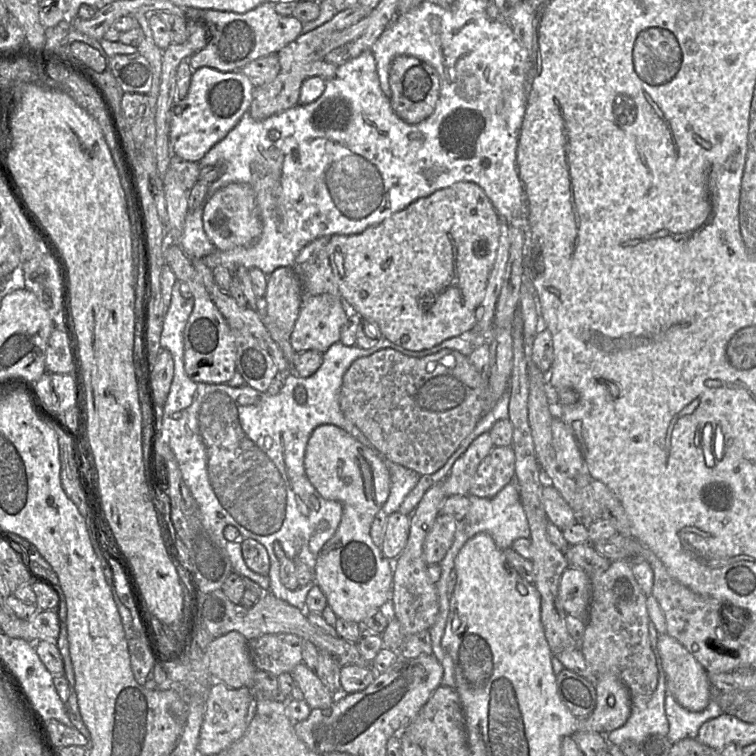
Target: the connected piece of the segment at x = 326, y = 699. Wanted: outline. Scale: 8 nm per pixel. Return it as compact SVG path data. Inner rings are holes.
M304 663L295 666L292 676L304 695L304 701L311 709L326 709L332 705L334 702L332 695L327 691L315 672Z

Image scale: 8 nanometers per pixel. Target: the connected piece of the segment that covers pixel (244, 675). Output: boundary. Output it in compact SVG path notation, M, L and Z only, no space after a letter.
M229 632L214 638L206 647L207 667L214 682L223 682L231 688L246 688L252 684L257 671L248 650L248 640L239 632Z

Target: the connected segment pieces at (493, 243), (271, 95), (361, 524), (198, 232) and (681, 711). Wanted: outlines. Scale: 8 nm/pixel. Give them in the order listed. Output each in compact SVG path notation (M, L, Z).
M457 182L427 197L416 200L403 210L394 213L375 226L366 228L359 234L332 235L328 243L328 257L340 297L351 312L357 313L361 318L375 321L381 330L383 338L411 351L429 349L456 336L471 335L478 320L489 274L496 258L500 223L501 218L478 184L474 182Z
M357 3L354 6L338 12L330 21L307 33L302 33L297 39L283 47L278 53L280 71L270 83L255 87L249 114L257 121L267 119L275 114L286 111L299 103L300 89L306 78L313 76L325 80L331 79L337 67L328 62L318 60L318 48L323 41L336 31L341 31L357 23L365 17L365 10Z
M332 424L317 426L306 446L305 473L319 494L342 505L342 517L334 535L320 550L314 567L314 583L319 586L335 615L346 621L362 624L391 603L393 591L393 561L387 559L370 536L370 527L390 493L389 471L375 449L363 444L354 436Z
M203 205L189 211L180 237L180 246L190 257L202 259L216 250L203 228Z
M711 685L709 704L700 712L692 712L683 708L670 693L667 693L665 712L669 723L668 740L674 744L684 738L696 738L703 723L723 714L717 703L717 697L720 692L718 688Z

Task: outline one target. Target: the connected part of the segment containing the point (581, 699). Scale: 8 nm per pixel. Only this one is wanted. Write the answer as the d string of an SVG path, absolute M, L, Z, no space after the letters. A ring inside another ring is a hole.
M564 668L556 675L559 697L568 710L578 718L586 718L596 707L596 687L586 678Z

